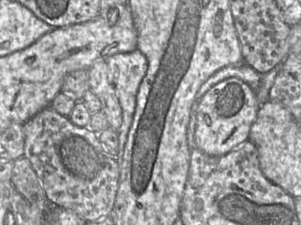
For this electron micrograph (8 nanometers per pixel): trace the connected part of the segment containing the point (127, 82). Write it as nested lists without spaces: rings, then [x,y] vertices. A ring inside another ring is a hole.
[[[138,49],[128,53],[117,53],[105,58],[109,69],[110,82],[114,87],[122,109],[122,123],[118,129],[118,153],[115,157],[119,164],[122,159],[128,131],[136,105],[139,85],[147,71],[147,59]]]

